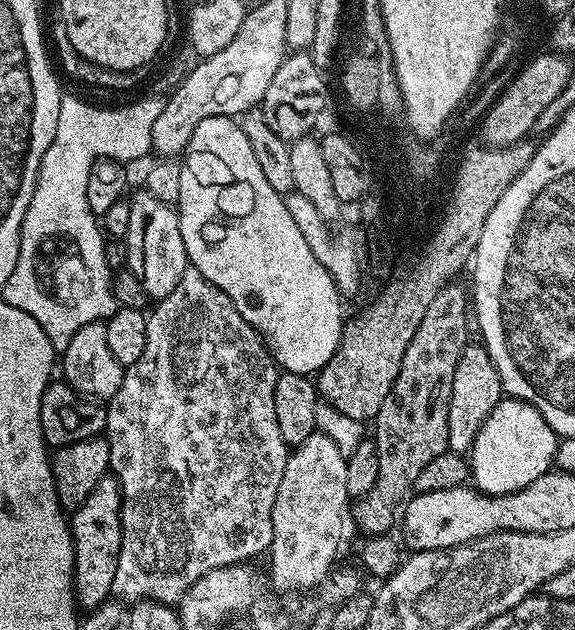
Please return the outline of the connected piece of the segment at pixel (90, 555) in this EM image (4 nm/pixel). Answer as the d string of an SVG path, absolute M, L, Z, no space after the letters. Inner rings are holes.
M107 475L99 479L95 491L87 495L82 505L71 513L73 546L75 547L75 596L82 610L98 609L108 600L115 583L115 567L119 567L121 546L121 485L116 477Z

